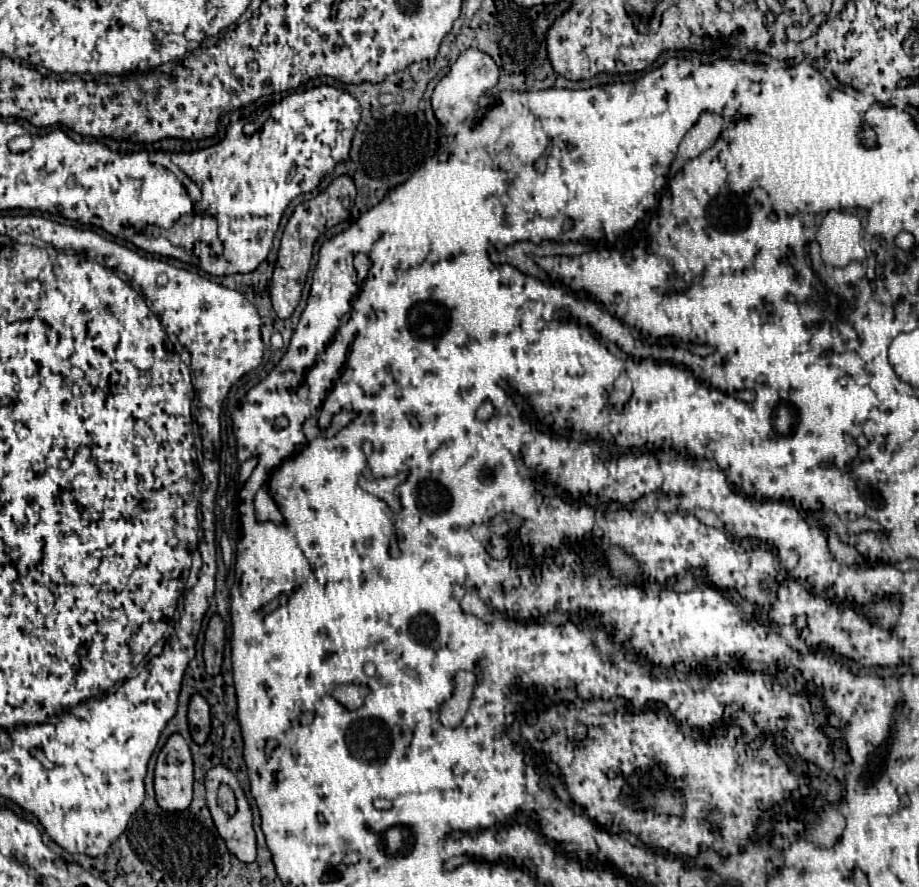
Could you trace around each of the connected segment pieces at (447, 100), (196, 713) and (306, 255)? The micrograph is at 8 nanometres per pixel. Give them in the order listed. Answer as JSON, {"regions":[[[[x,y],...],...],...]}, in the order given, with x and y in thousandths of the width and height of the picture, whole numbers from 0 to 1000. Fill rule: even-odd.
{"regions":[[[[517,54],[502,59],[499,65],[495,68],[495,72],[491,74],[489,83],[482,86],[471,101],[469,115],[471,115],[471,125],[476,135],[484,142],[493,140],[493,138],[504,133],[504,126],[510,122],[510,117],[519,117],[523,124],[528,124],[532,117],[536,117],[534,110],[528,106],[541,92],[543,92],[543,74],[539,72],[539,68],[532,61],[517,56]]],[[[210,782],[206,791],[206,823],[214,839],[223,839],[230,825],[230,809],[227,809],[227,794],[219,782]]],[[[373,196],[373,198],[362,201],[360,207],[351,216],[347,216],[343,223],[325,230],[319,237],[319,241],[308,259],[306,280],[304,280],[304,289],[301,289],[301,298],[299,298],[299,307],[297,307],[297,316],[295,316],[295,327],[293,327],[297,347],[304,359],[308,359],[308,361],[314,359],[328,338],[328,327],[334,316],[334,307],[336,307],[336,298],[338,298],[341,275],[347,268],[347,264],[354,262],[354,257],[360,257],[362,253],[369,253],[371,248],[375,248],[380,244],[380,237],[373,232],[375,223],[386,225],[386,207],[384,207],[382,198]]]]}

